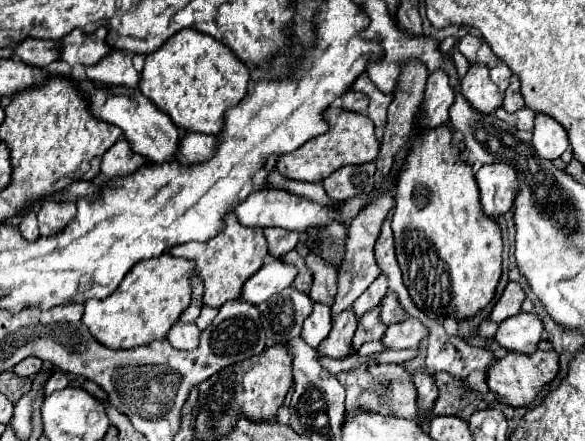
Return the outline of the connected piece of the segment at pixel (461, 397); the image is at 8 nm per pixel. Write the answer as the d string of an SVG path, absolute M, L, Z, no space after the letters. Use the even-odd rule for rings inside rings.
M435 374L435 384L439 388L439 398L431 410L433 416L457 416L469 420L469 416L477 410L485 410L487 404L479 394L467 390L461 380L451 378L449 374Z

